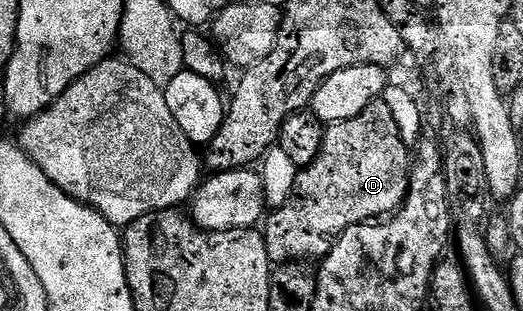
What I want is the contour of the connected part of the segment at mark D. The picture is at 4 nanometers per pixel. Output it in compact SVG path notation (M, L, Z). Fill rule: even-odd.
M383 99L372 101L362 113L355 115L355 119L336 121L326 128L323 147L315 163L298 172L287 203L272 210L264 222L263 236L270 262L279 266L305 263L308 257L325 258L333 250L337 238L352 225L373 223L398 212L409 195L410 180L411 149L403 143L395 115L391 115L391 107L387 107Z

